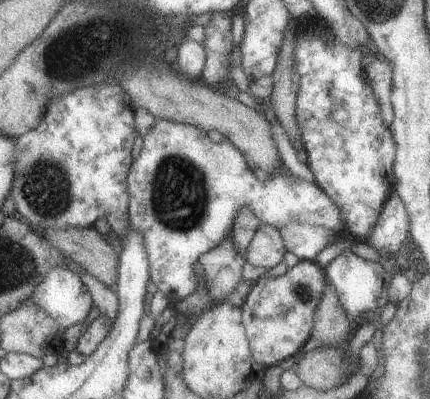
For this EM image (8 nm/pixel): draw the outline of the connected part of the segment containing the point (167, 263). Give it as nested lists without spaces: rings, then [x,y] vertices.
[[[158,118],[154,129],[143,139],[144,147],[134,160],[128,182],[130,187],[130,222],[144,235],[144,244],[150,259],[150,276],[157,289],[173,305],[197,289],[197,273],[193,265],[203,254],[215,250],[232,237],[236,219],[248,206],[254,207],[263,224],[286,226],[309,224],[347,233],[342,209],[316,182],[309,183],[289,172],[275,174],[268,180],[259,179],[251,169],[246,155],[231,141],[214,143],[200,127]]]

